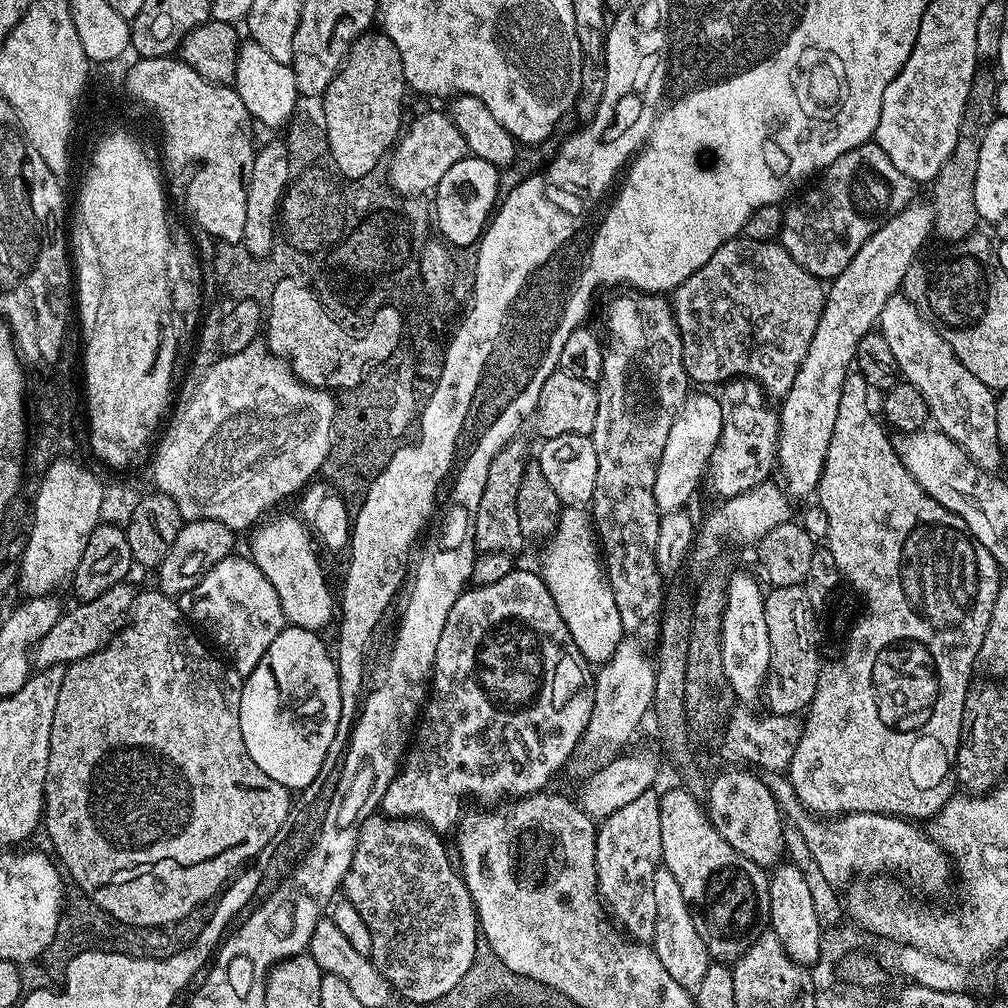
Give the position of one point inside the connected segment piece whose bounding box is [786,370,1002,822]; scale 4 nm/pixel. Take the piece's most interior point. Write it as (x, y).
(881, 735)

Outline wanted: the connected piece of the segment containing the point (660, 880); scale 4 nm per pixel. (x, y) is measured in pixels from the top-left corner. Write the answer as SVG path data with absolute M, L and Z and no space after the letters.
M663 866L657 868L654 874L654 906L658 906L654 951L674 982L694 990L698 982L702 982L702 974L706 974L710 957L702 938L698 938L698 929L694 926L694 918L690 918L686 898L682 898L682 886L678 886L674 874Z

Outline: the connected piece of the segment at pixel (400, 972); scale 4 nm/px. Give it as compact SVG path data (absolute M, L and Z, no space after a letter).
M373 814L360 825L354 858L342 885L343 899L362 914L362 922L370 930L372 963L393 989L404 995L405 1001L414 1003L434 1002L449 993L466 974L475 956L476 907L463 875L440 840L441 835L423 820Z

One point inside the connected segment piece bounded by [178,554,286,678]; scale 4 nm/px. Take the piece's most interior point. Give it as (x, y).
(234, 604)

